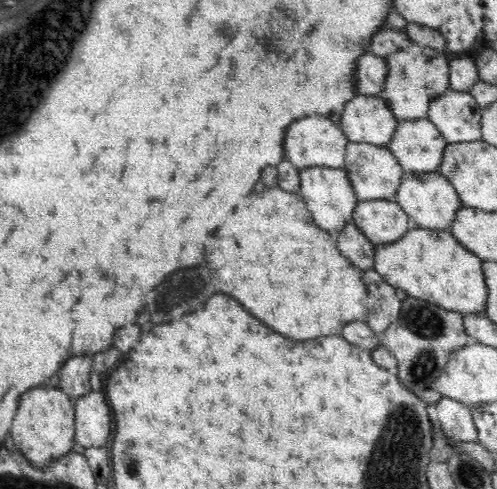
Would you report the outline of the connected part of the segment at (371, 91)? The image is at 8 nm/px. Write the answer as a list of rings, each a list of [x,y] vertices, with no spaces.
[[[366,52],[356,62],[356,88],[358,94],[381,96],[385,89],[387,62],[385,57]]]

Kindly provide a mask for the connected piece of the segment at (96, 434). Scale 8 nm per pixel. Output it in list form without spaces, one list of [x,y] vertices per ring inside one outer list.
[[[100,391],[79,396],[75,403],[75,443],[85,449],[106,446],[112,434],[112,416]]]

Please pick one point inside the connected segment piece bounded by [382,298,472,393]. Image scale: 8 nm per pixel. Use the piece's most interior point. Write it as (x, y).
(422, 340)

